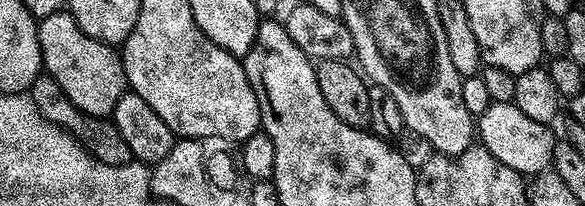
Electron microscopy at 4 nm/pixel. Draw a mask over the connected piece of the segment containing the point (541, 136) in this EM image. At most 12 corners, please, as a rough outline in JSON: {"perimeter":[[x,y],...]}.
{"perimeter":[[498,103],[478,119],[478,141],[521,175],[545,172],[557,134]]}

